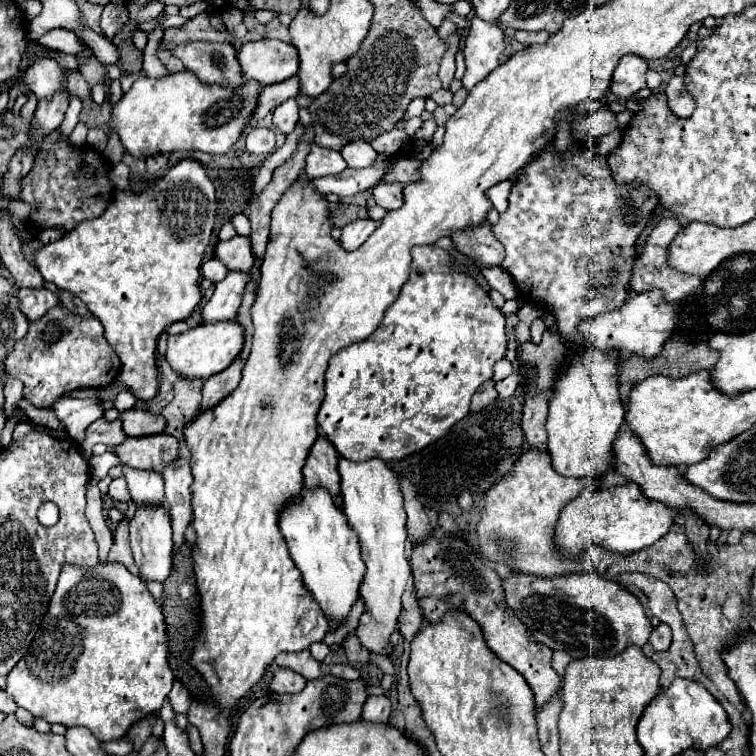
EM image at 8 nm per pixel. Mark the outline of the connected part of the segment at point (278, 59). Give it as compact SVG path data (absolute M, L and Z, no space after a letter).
M261 39L243 43L237 53L245 79L255 79L261 85L285 81L299 71L297 49L291 43L277 39Z

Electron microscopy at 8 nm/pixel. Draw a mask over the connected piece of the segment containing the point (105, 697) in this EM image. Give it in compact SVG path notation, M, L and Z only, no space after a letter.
M99 563L91 569L79 569L75 565L65 565L61 569L61 577L55 589L55 595L49 603L49 611L41 621L41 627L29 647L29 651L21 657L21 661L11 669L7 675L7 687L5 691L15 699L15 703L23 709L27 709L35 719L45 719L47 723L61 723L65 727L87 727L101 743L107 741L117 741L127 735L127 731L141 721L147 715L155 715L161 707L163 701L167 699L169 691L173 687L173 671L167 663L167 635L165 635L165 619L161 605L153 599L153 595L147 591L147 585L133 573L129 573L123 565L119 563Z

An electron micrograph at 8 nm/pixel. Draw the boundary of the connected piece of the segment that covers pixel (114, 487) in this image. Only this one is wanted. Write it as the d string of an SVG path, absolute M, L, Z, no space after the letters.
M125 477L113 479L113 483L111 483L111 487L109 487L109 497L113 497L115 501L123 501L123 503L129 503L129 501L131 501L131 495L129 495Z

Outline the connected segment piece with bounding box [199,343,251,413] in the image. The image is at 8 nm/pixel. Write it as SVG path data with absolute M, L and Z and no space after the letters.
M247 343L243 347L243 351L239 353L239 357L221 373L211 375L205 383L203 383L203 391L201 391L201 403L199 403L199 413L213 409L219 401L223 401L241 381L241 369L249 357L251 351L251 343Z

